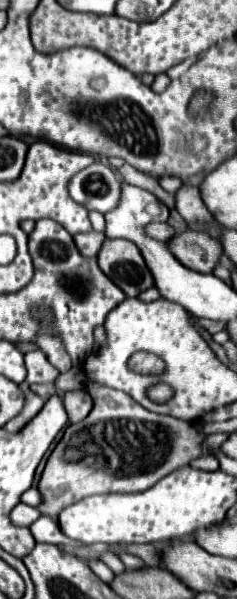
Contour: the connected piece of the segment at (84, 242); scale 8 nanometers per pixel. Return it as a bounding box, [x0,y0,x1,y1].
[74,232,104,258]

